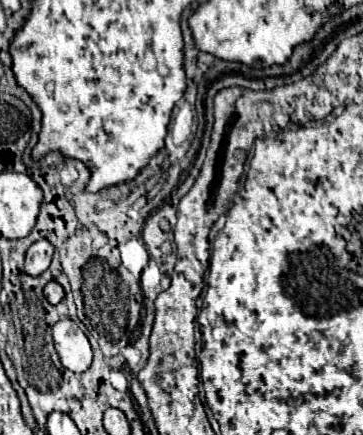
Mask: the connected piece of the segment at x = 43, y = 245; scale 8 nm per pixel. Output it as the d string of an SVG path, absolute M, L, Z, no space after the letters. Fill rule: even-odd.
M47 239L35 241L27 249L27 255L25 255L25 273L31 275L31 277L41 275L49 267L51 257L53 257L53 251L55 249L53 249L53 245Z

